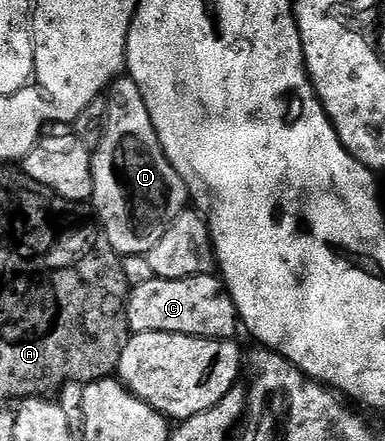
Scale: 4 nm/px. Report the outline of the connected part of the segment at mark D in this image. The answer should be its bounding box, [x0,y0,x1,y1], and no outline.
[92,75,188,255]

